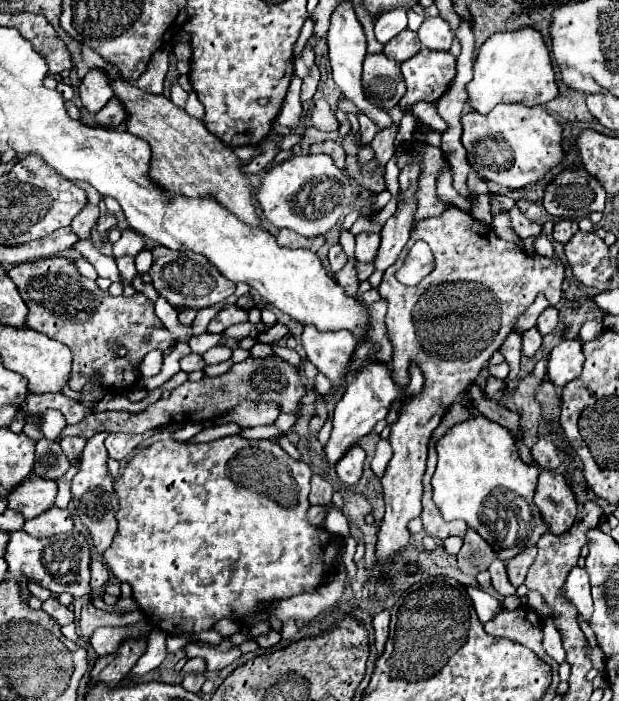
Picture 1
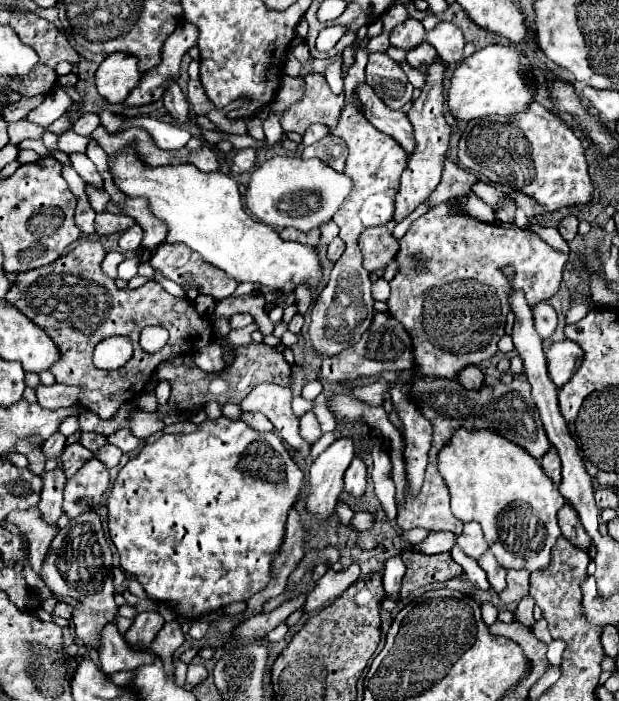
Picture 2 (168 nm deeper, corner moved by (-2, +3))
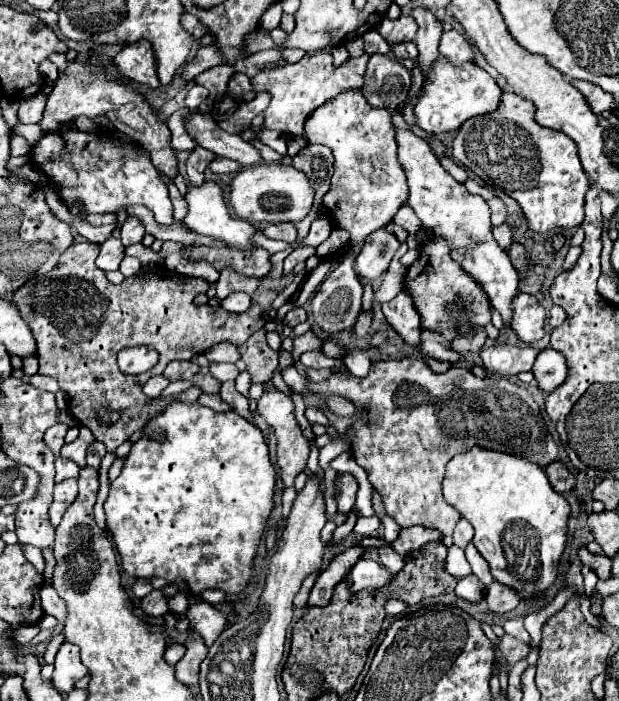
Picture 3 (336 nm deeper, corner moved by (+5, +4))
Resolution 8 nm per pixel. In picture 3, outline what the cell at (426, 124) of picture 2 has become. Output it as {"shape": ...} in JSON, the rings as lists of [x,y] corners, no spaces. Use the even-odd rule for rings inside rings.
{"shape":[[[412,7],[412,13],[410,13],[416,23],[418,23],[418,33],[416,33],[416,45],[418,45],[418,63],[420,63],[420,69],[424,73],[424,69],[428,69],[428,65],[432,65],[432,61],[438,57],[438,43],[440,43],[440,37],[444,33],[444,27],[442,23],[436,19],[436,15],[426,9],[426,7]]]}

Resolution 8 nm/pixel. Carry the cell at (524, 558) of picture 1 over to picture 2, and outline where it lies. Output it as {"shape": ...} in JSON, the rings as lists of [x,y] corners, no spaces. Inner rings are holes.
{"shape":[[[507,570],[507,588],[499,594],[503,602],[517,602],[529,592],[527,570]]]}

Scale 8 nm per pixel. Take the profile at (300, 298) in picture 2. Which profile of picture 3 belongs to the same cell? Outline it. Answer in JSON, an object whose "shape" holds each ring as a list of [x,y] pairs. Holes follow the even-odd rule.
{"shape":[[[336,229],[336,231],[330,233],[330,237],[328,237],[322,245],[318,245],[316,257],[328,257],[328,255],[334,255],[334,253],[342,251],[342,247],[344,247],[346,243],[348,243],[348,233]]]}

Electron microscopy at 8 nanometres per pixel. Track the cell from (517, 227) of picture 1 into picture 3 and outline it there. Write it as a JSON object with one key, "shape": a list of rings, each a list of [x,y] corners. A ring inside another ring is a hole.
{"shape":[[[494,197],[494,199],[488,201],[488,207],[492,209],[492,225],[494,227],[502,225],[506,221],[506,207],[504,207],[504,203],[498,197]]]}

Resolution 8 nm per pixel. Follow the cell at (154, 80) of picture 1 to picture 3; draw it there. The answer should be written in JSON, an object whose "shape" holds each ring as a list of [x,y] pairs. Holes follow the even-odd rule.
{"shape":[[[194,113],[192,117],[188,117],[186,127],[188,127],[188,133],[198,141],[200,147],[206,147],[220,157],[234,159],[244,167],[262,163],[260,151],[252,143],[246,143],[240,135],[230,135],[230,133],[222,131],[216,125],[216,121],[212,119],[212,115]]]}

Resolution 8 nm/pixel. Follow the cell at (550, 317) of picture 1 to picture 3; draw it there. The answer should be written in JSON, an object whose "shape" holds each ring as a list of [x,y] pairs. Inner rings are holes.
{"shape":[[[518,293],[512,301],[512,323],[510,329],[516,333],[516,337],[524,343],[536,343],[544,337],[544,323],[546,323],[546,311],[536,301],[536,297],[528,293]]]}

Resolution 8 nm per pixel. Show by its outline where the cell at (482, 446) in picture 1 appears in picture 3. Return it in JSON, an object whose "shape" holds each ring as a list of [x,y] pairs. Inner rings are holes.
{"shape":[[[472,449],[448,461],[442,487],[444,499],[452,507],[456,507],[462,513],[462,517],[468,519],[476,529],[472,541],[476,549],[482,553],[482,557],[488,561],[494,581],[514,589],[524,601],[544,599],[542,595],[558,579],[558,565],[568,543],[568,517],[570,517],[568,501],[552,489],[546,473],[520,457],[512,457],[498,451]]]}

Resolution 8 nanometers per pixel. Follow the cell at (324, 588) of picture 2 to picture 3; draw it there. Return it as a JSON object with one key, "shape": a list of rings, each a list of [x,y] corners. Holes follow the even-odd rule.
{"shape":[[[360,559],[348,573],[348,577],[352,579],[354,587],[360,589],[368,589],[368,591],[376,591],[386,587],[388,583],[394,581],[394,573],[390,573],[386,567],[382,567],[376,561],[370,559]]]}

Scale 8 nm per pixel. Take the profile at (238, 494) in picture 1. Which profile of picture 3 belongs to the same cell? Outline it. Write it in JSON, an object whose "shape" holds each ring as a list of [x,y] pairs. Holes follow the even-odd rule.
{"shape":[[[182,401],[170,403],[160,415],[152,417],[144,425],[142,437],[136,443],[132,443],[132,449],[124,461],[122,473],[110,485],[110,493],[108,493],[108,499],[104,505],[108,529],[112,531],[112,539],[120,553],[120,559],[122,559],[122,569],[132,577],[164,577],[168,581],[182,577],[188,581],[192,595],[200,595],[200,591],[204,591],[204,589],[222,589],[224,593],[242,593],[246,589],[248,581],[252,579],[252,561],[256,555],[256,547],[264,533],[266,521],[274,509],[274,501],[272,501],[274,485],[276,485],[276,471],[268,459],[268,445],[258,427],[248,423],[238,413],[216,413],[204,405],[198,405],[198,401],[196,403],[182,403]]]}

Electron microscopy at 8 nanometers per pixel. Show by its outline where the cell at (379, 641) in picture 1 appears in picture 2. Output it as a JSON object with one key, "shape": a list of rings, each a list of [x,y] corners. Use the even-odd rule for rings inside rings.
{"shape":[[[393,556],[387,560],[385,570],[383,570],[383,588],[389,600],[399,600],[399,588],[401,588],[401,578],[403,578],[403,562],[399,556]]]}

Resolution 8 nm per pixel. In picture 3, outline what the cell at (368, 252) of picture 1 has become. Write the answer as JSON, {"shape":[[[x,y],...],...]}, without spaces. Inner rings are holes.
{"shape":[[[378,229],[366,237],[366,243],[356,257],[356,271],[364,279],[372,281],[386,273],[394,253],[398,251],[400,241],[390,229]]]}

